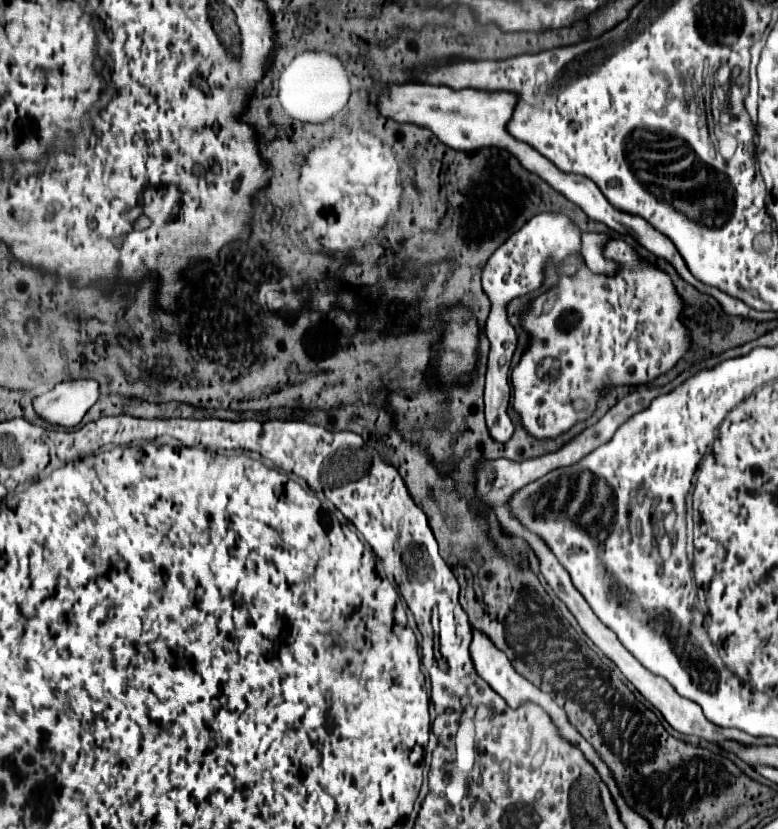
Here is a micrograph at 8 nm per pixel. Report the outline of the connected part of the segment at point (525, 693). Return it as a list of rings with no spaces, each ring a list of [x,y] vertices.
[[[472,632],[472,644],[470,644],[470,654],[472,654],[472,660],[474,660],[474,666],[476,666],[476,672],[508,702],[508,706],[512,706],[512,708],[518,708],[518,704],[522,704],[522,702],[536,702],[536,704],[540,704],[548,714],[550,714],[550,718],[554,720],[554,724],[558,726],[558,730],[562,732],[562,736],[564,738],[568,738],[570,742],[576,742],[578,746],[580,746],[580,750],[582,752],[586,752],[586,758],[594,764],[594,762],[600,762],[602,758],[598,756],[598,752],[594,752],[594,746],[588,742],[588,740],[584,740],[582,738],[582,734],[570,724],[570,720],[566,720],[566,712],[548,696],[548,694],[544,694],[538,686],[534,686],[532,682],[528,682],[524,676],[520,676],[516,670],[514,670],[514,666],[510,664],[510,660],[506,658],[506,654],[502,652],[502,650],[498,650],[498,648],[494,648],[494,642],[490,642],[490,638],[488,636],[482,636],[480,632]]]

